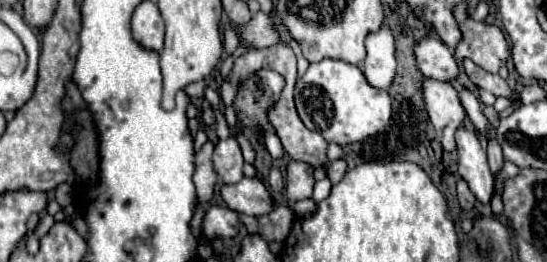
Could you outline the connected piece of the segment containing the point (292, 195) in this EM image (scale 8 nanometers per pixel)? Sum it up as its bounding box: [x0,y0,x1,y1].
[286,161,314,205]

